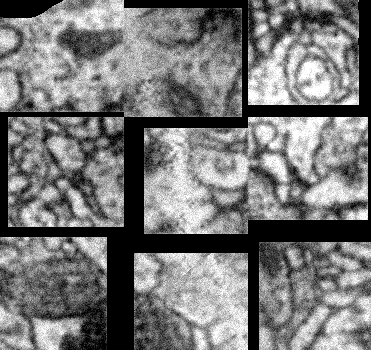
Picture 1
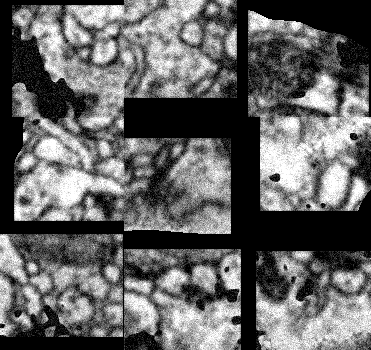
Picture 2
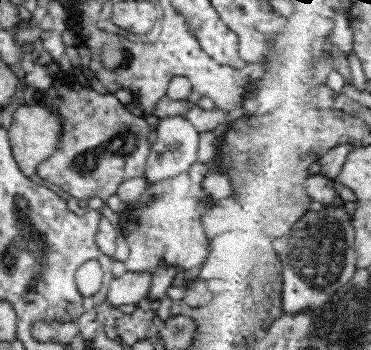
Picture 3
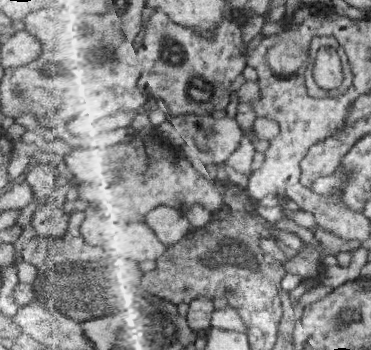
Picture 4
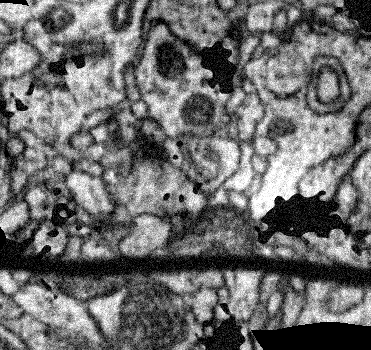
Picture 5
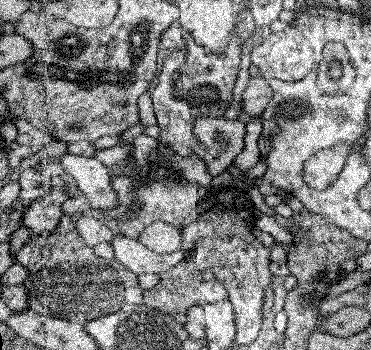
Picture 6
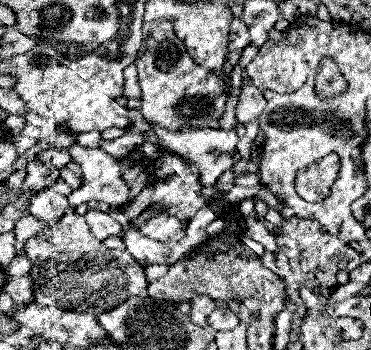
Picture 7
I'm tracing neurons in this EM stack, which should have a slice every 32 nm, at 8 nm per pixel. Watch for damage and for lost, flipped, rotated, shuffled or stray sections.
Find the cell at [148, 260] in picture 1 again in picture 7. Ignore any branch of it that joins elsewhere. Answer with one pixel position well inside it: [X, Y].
[145, 250]

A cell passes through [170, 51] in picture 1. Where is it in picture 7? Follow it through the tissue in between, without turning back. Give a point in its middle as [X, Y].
[176, 93]

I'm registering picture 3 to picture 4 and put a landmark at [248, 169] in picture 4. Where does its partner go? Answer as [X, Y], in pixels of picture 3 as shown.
[214, 116]

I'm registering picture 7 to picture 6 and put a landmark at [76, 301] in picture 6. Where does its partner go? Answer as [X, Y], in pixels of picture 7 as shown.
[82, 291]

